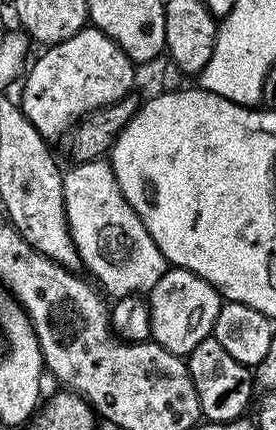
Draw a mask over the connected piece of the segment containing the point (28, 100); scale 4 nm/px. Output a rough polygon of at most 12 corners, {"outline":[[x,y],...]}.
{"outline":[[84,28],[22,79],[42,138],[134,91],[136,63]]}

